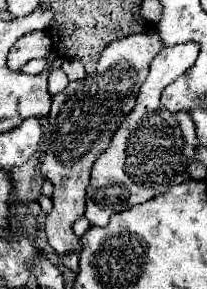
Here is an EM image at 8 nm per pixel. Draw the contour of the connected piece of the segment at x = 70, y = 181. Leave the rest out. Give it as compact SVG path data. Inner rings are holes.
M157 31L137 33L117 39L105 47L97 63L97 71L81 81L71 81L63 93L53 95L53 107L49 113L51 139L47 151L41 157L41 173L53 187L53 211L47 215L45 233L49 245L59 257L65 257L79 247L79 239L73 233L73 223L85 213L85 189L89 185L89 173L95 159L109 147L109 141L127 113L131 113L137 91L147 79L149 63L161 51Z

